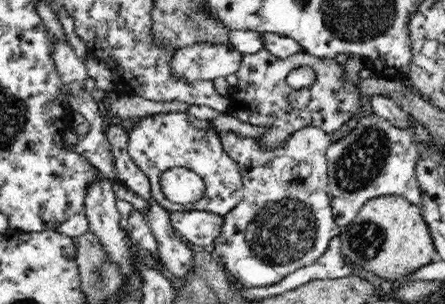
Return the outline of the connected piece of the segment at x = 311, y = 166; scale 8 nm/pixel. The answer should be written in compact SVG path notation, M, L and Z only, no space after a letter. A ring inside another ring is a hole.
M305 126L301 128L301 130L290 134L290 136L283 141L283 144L278 146L277 150L263 150L263 147L259 146L259 139L241 137L233 131L218 133L218 137L220 138L222 147L227 152L227 155L237 162L238 167L242 171L244 190L243 200L238 202L237 206L223 217L221 232L210 248L210 250L215 253L215 256L219 257L220 261L223 262L224 268L227 269L228 274L230 274L231 277L234 277L234 280L243 287L255 288L267 286L283 280L287 274L291 274L291 272L295 272L298 268L314 263L319 257L322 257L330 244L330 240L333 237L338 237L344 229L335 222L334 214L332 213L332 192L328 185L328 161L326 158L326 151L327 147L333 142L334 137L317 126Z

